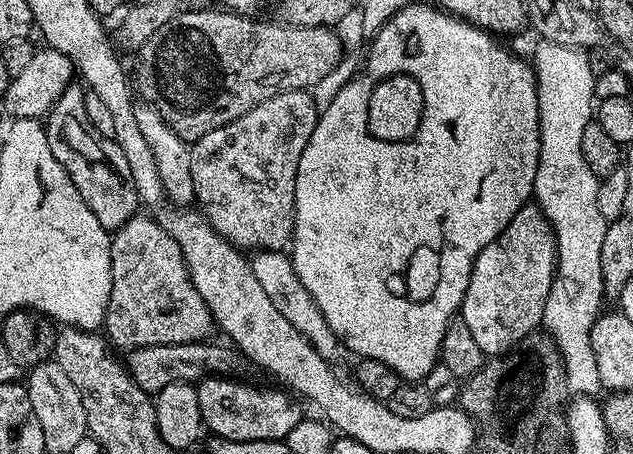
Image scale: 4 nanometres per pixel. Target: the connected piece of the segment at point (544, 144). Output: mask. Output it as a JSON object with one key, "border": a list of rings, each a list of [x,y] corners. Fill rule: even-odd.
{"border":[[[539,40],[536,43],[533,67],[539,86],[539,161],[535,175],[534,203],[539,205],[544,218],[551,224],[555,235],[555,281],[551,284],[549,298],[545,298],[542,331],[555,340],[565,366],[565,378],[568,389],[579,398],[595,398],[604,391],[601,373],[597,370],[597,358],[591,345],[591,331],[595,319],[601,314],[599,308],[603,304],[605,289],[603,286],[603,259],[601,246],[605,242],[605,234],[609,221],[597,207],[597,190],[600,177],[594,176],[585,162],[585,154],[581,154],[581,137],[585,134],[585,126],[593,123],[593,109],[596,107],[596,77],[589,66],[587,52],[582,48],[557,46],[557,42]]]}

